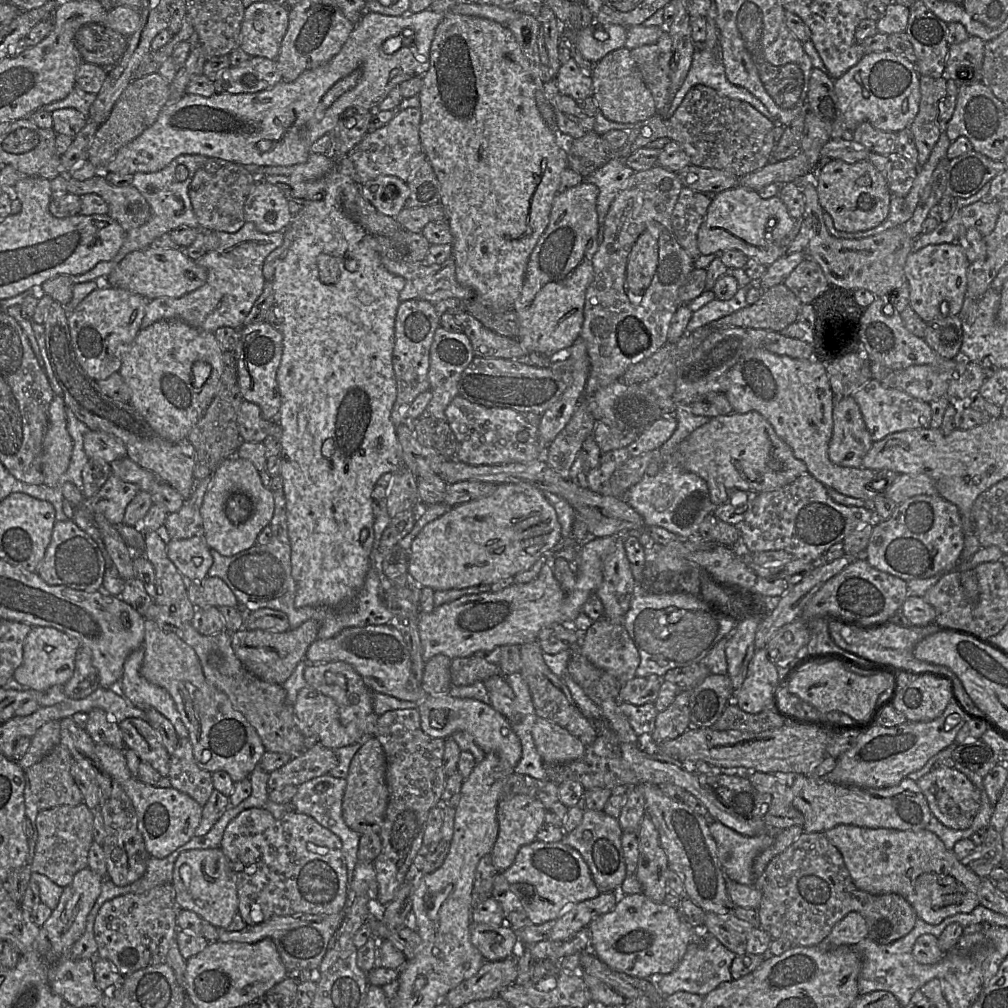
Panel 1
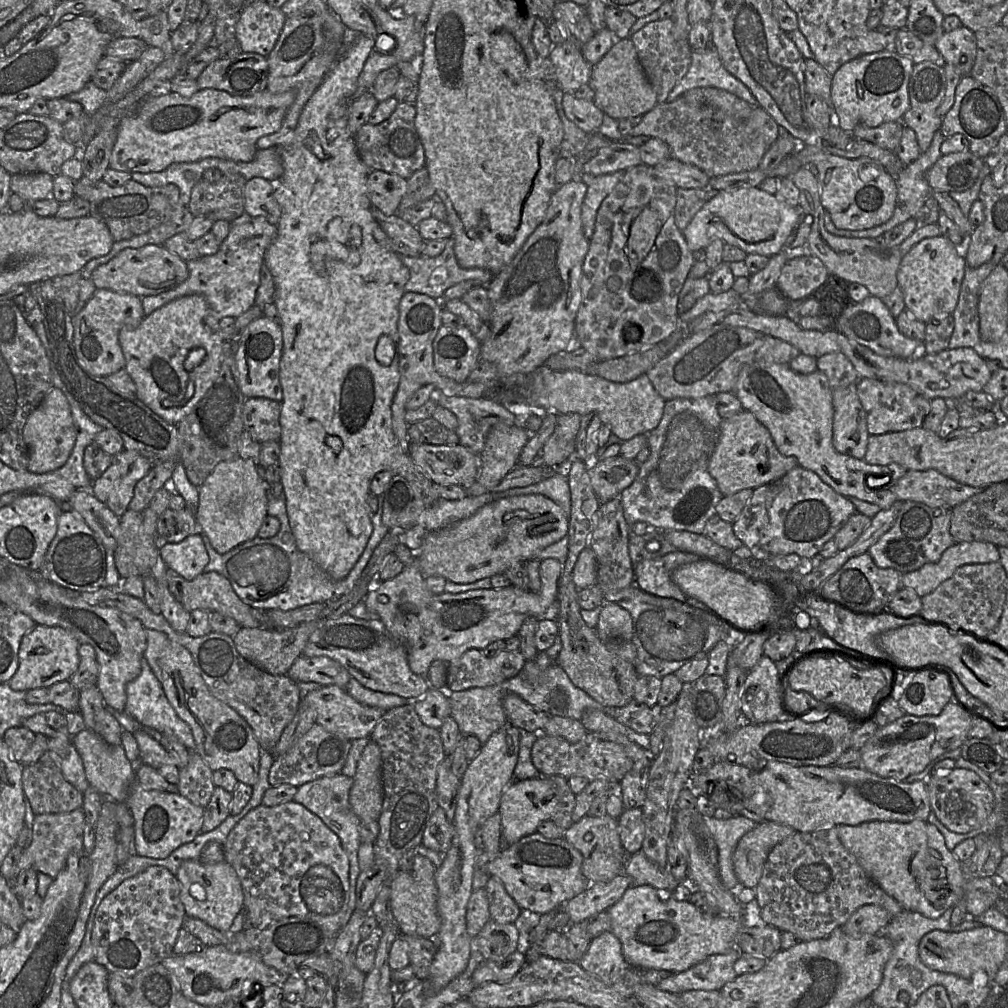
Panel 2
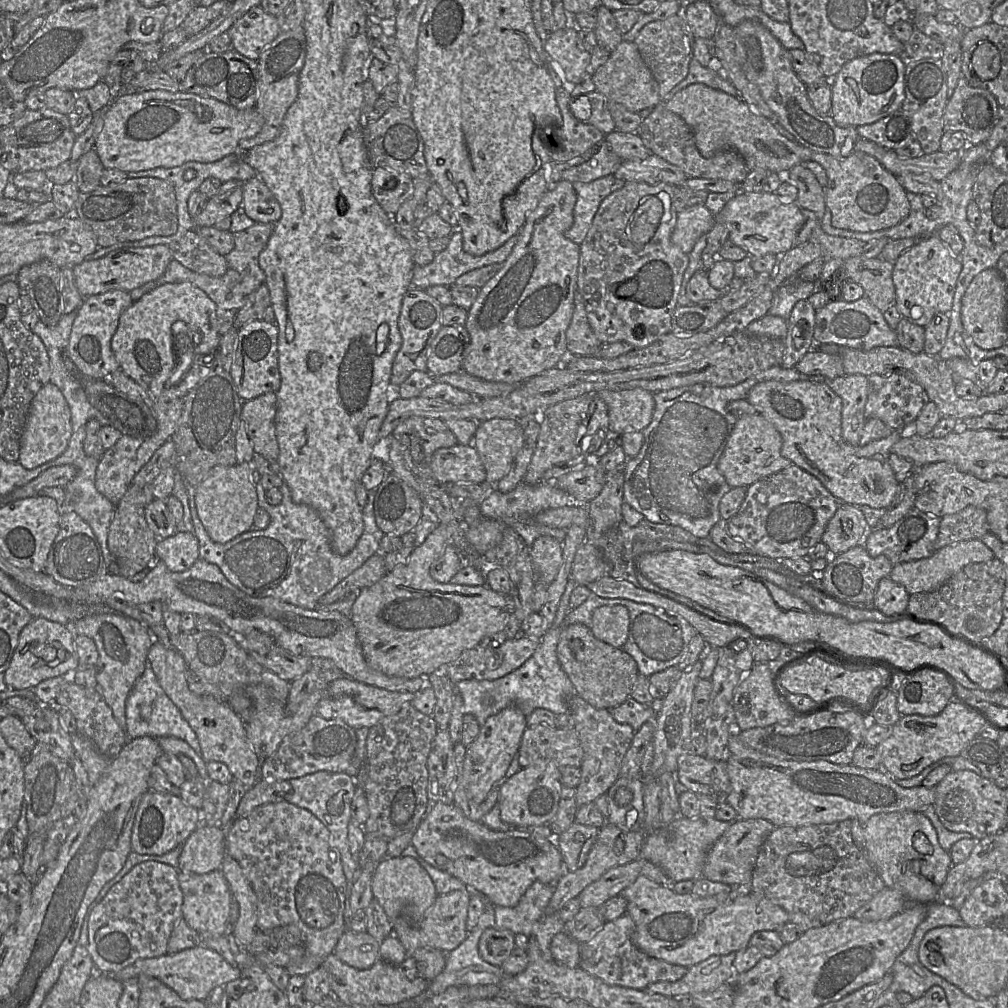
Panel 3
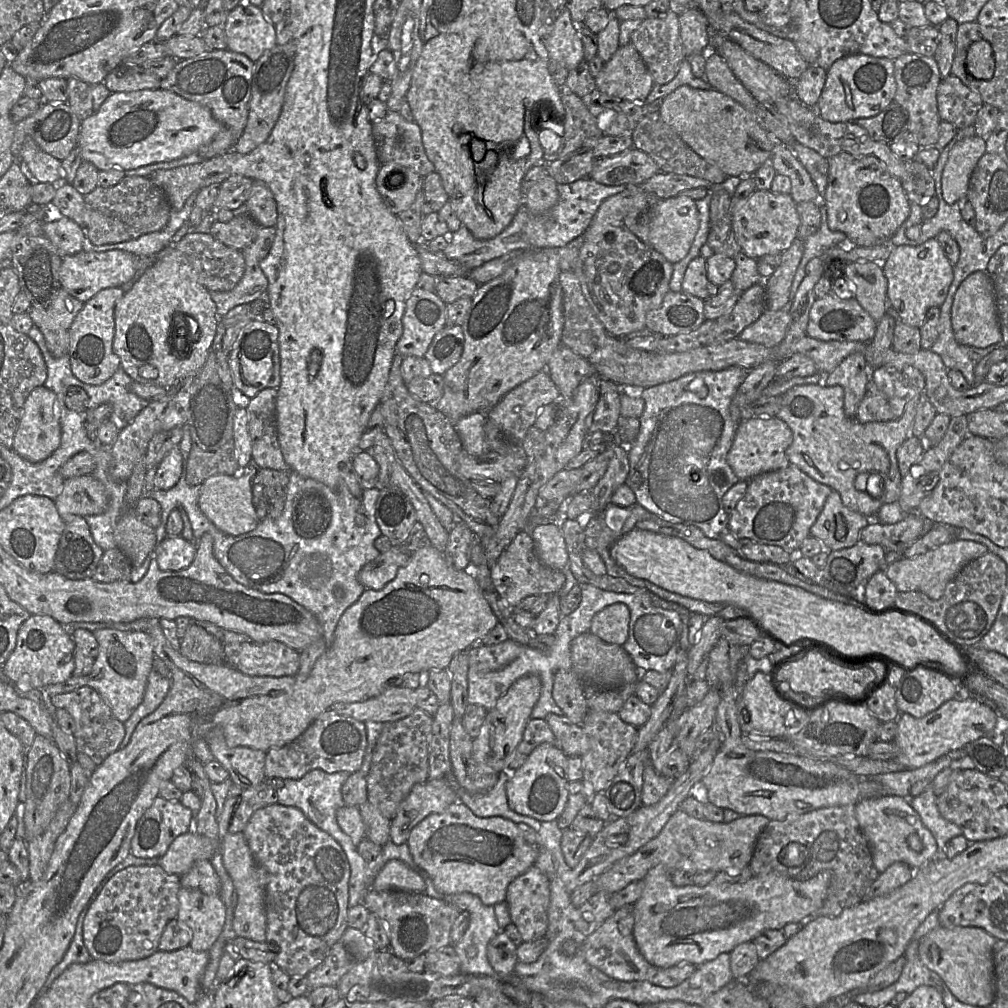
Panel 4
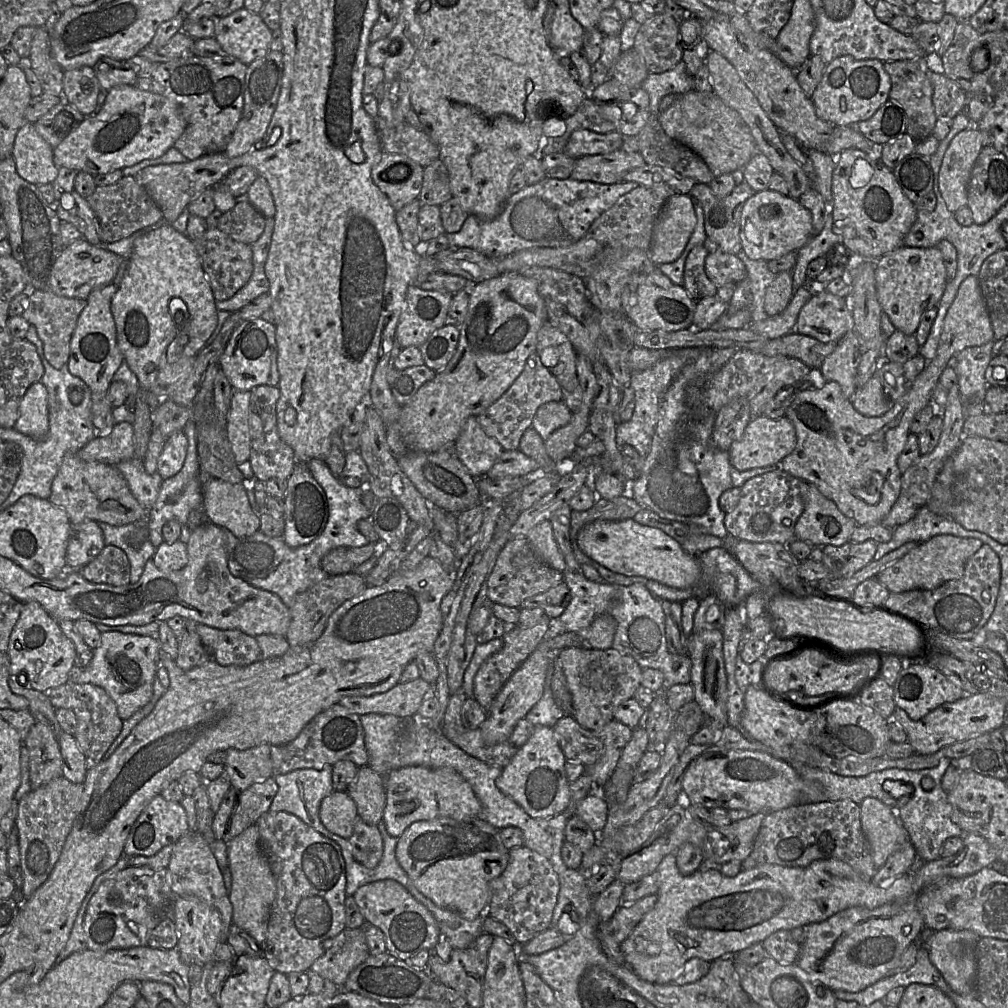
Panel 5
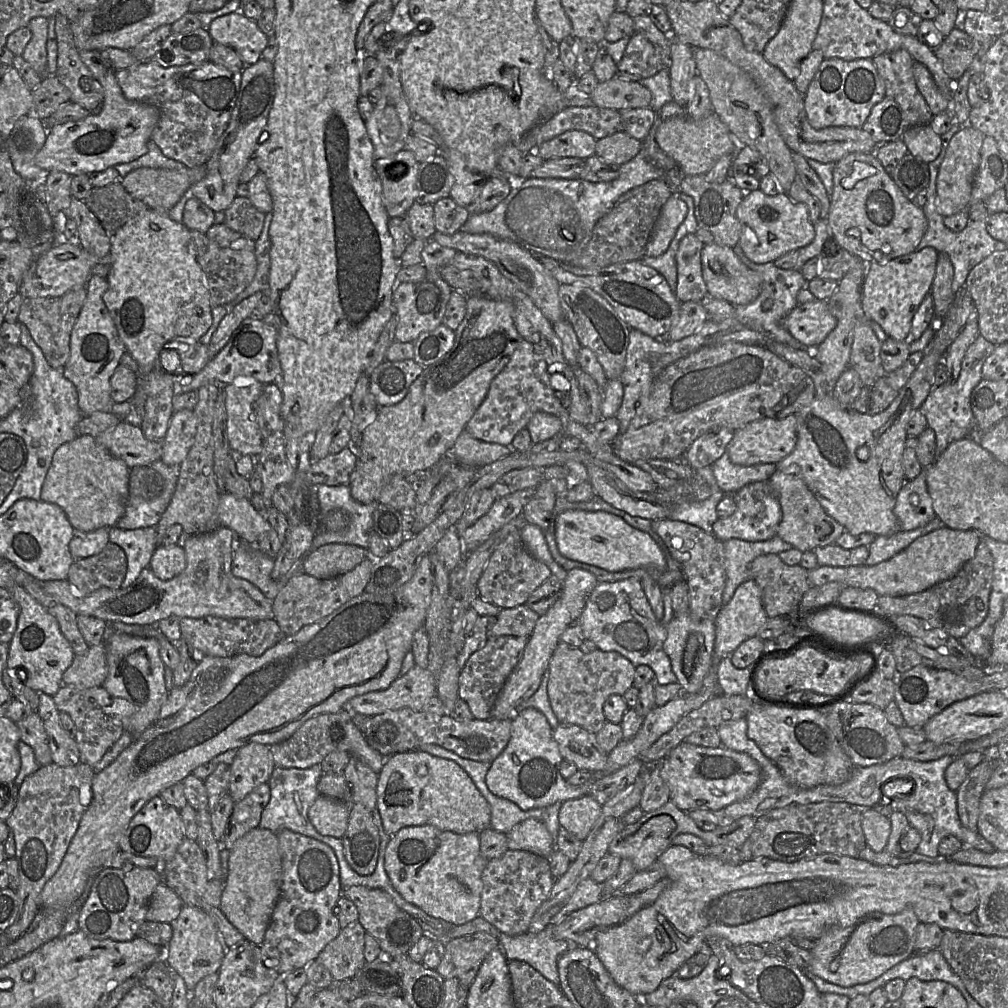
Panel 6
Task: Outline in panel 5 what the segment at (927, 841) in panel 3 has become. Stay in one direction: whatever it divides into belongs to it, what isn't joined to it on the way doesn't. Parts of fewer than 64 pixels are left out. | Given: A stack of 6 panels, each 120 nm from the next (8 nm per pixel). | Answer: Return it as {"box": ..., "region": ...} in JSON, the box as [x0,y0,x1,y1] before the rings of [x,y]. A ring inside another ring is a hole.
{"box":[859,797,910,869],"region":[[[866,797],[859,806],[861,827],[878,869],[893,852],[910,841],[909,835],[900,823],[896,810],[879,799]]]}

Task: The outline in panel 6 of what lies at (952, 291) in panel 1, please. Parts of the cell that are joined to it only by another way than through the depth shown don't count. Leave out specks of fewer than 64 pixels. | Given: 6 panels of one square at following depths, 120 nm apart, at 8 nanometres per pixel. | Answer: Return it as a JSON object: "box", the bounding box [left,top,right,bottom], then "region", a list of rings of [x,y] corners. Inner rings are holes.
{"box":[862,247,938,341],"region":[[[925,247],[894,258],[886,264],[871,264],[862,285],[864,316],[877,322],[888,337],[909,341],[912,319],[923,299],[930,294],[937,260],[938,252],[932,247]]]}

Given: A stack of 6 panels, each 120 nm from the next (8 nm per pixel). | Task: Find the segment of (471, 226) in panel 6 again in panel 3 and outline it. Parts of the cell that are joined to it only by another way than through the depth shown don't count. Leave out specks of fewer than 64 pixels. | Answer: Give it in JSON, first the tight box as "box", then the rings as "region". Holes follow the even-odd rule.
{"box":[411,175,625,290],"region":[[[614,175],[601,177],[592,182],[572,182],[577,199],[573,210],[574,221],[566,232],[566,237],[580,245],[591,227],[601,202],[611,193],[621,189],[625,183]],[[459,230],[450,236],[445,250],[435,254],[433,261],[426,265],[416,265],[413,271],[411,288],[425,290],[430,286],[442,285],[450,287],[461,275],[491,264],[503,264],[512,252],[518,234],[508,239],[498,249],[482,256],[473,256],[463,249],[463,237]]]}

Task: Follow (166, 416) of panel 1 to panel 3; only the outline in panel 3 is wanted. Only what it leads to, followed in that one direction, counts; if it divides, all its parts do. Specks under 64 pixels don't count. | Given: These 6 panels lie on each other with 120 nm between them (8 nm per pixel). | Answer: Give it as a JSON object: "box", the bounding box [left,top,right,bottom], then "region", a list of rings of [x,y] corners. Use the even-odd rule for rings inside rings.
{"box":[111,282,220,400],"region":[[[191,282],[165,283],[144,294],[121,314],[111,349],[120,369],[147,391],[147,400],[160,396],[184,398],[211,368],[220,338],[215,302]],[[177,321],[185,322],[193,332],[201,332],[201,342],[195,346],[192,364],[184,374],[182,369],[177,369],[185,352],[176,351],[180,350],[177,339],[174,344],[172,326]],[[175,354],[180,356],[179,360]]]}

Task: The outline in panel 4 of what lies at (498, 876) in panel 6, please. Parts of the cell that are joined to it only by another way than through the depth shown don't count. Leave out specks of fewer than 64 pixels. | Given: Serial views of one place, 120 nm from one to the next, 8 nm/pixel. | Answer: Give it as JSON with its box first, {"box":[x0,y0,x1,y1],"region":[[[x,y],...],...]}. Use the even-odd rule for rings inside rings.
{"box":[505,865,550,942],"region":[[[535,865],[508,885],[505,902],[524,942],[545,937],[550,887],[548,878]]]}

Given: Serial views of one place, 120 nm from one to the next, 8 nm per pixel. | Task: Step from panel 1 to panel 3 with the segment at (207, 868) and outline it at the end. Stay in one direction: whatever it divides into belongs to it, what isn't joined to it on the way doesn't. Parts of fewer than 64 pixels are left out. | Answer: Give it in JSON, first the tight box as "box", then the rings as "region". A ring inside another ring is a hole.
{"box":[178,869,232,936],"region":[[[220,869],[207,874],[178,872],[179,886],[183,893],[182,917],[186,923],[202,936],[224,935],[230,917],[232,892]]]}

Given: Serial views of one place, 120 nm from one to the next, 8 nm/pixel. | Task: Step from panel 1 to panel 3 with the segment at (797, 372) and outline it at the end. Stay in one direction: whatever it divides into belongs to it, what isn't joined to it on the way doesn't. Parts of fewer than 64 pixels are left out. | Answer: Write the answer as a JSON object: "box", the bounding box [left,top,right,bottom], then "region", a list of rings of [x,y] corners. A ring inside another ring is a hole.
{"box":[746,381,910,508],"region":[[[764,381],[752,387],[746,400],[780,433],[783,440],[781,455],[819,479],[833,496],[845,504],[855,506],[867,505],[872,508],[887,508],[891,504],[900,483],[896,480],[889,463],[890,449],[905,433],[910,431],[909,428],[893,430],[889,436],[871,441],[864,446],[848,443],[842,435],[842,399],[825,382]]]}

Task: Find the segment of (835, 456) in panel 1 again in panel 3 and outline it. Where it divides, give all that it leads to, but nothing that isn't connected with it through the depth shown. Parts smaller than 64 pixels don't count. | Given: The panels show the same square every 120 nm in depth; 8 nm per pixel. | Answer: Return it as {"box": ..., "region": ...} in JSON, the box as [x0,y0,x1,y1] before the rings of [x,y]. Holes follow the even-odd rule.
{"box":[827,373,867,445],"region":[[[857,373],[843,375],[828,380],[827,383],[842,399],[841,427],[844,440],[852,445],[859,445],[866,422],[867,376]]]}

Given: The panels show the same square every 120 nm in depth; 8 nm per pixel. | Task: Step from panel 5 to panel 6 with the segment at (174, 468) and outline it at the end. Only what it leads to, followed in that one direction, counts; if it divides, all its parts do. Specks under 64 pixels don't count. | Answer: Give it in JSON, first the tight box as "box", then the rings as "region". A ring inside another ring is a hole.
{"box":[161,410,196,467],"region":[[[194,410],[174,412],[162,442],[161,461],[172,467],[179,467],[193,445],[196,429]]]}

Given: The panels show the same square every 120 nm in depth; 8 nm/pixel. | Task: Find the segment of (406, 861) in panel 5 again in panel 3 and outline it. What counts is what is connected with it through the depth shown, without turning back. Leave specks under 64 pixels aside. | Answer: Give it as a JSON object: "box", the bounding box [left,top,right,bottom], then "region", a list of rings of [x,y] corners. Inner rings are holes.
{"box":[411,802,565,907],"region":[[[431,802],[411,845],[428,864],[483,893],[494,906],[514,907],[535,881],[556,886],[565,872],[556,842],[537,839],[525,829],[494,831],[468,819],[454,803]]]}

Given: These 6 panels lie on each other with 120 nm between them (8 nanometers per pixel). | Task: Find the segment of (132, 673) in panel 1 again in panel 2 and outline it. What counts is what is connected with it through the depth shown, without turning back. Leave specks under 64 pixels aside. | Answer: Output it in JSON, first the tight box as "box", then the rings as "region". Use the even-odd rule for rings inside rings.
{"box":[124,660,196,751],"region":[[[141,660],[141,672],[126,685],[126,704],[124,712],[144,726],[151,727],[163,735],[175,737],[189,751],[196,750],[196,743],[192,731],[187,723],[178,717],[169,703],[161,684],[152,672],[148,662]]]}

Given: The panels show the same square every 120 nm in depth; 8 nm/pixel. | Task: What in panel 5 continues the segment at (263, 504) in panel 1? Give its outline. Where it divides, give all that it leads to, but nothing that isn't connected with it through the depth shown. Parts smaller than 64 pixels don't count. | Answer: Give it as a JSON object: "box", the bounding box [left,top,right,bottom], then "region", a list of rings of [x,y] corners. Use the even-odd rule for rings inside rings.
{"box":[203,479,260,537],"region":[[[209,479],[203,486],[203,505],[210,522],[238,537],[252,535],[260,529],[260,515],[251,508],[242,483]]]}

